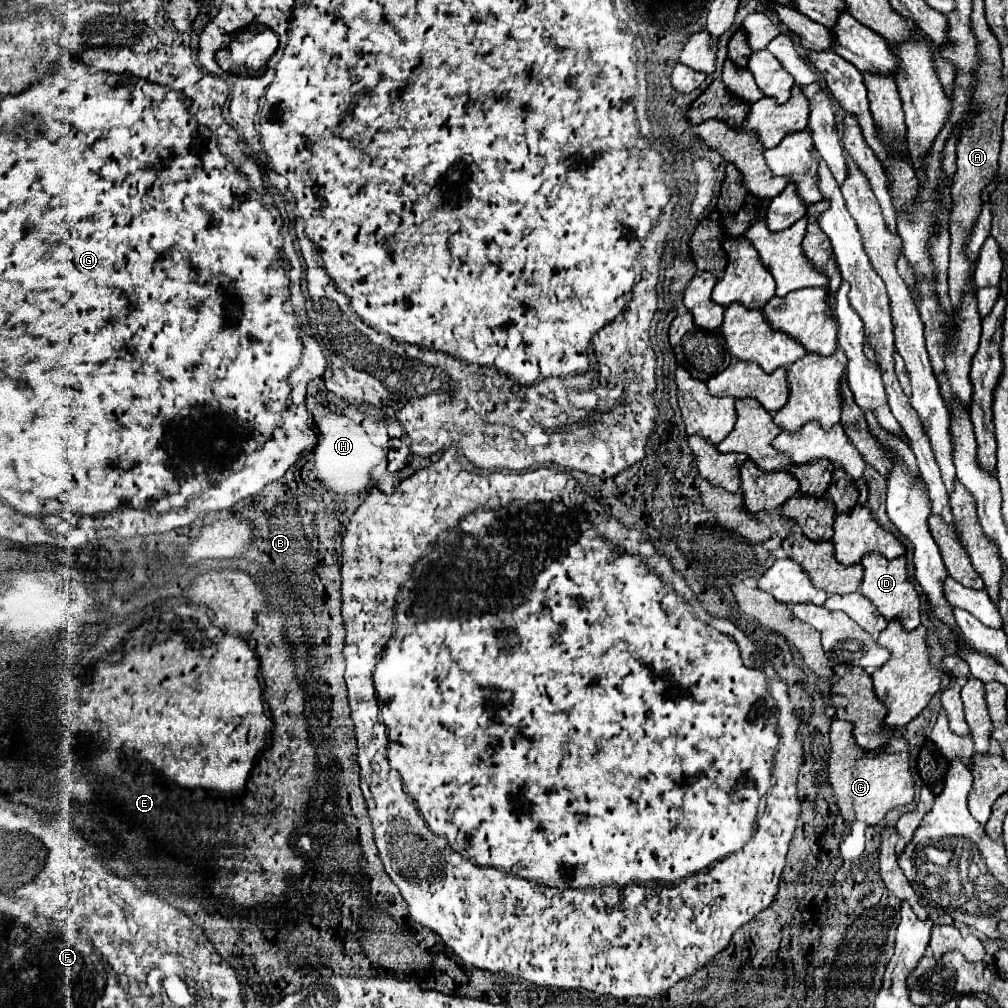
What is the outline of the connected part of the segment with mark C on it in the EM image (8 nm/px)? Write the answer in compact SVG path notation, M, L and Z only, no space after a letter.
M843 720L831 722L829 728L829 762L827 782L833 790L835 804L845 822L865 822L875 826L883 820L887 810L909 804L915 794L915 782L909 772L909 750L905 740L891 740L877 750L861 750L851 736L851 724Z

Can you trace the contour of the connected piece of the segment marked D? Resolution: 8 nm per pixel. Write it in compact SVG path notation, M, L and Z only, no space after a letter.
M871 552L861 558L861 566L865 572L861 582L861 592L865 594L865 598L871 600L871 604L887 622L899 620L905 630L915 630L919 626L919 592L907 578L905 558L901 556L897 560L885 560L881 554Z

